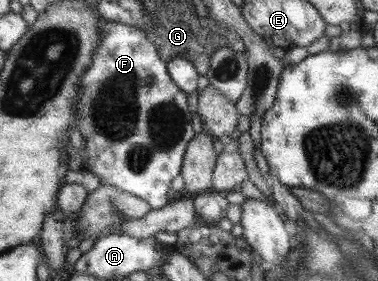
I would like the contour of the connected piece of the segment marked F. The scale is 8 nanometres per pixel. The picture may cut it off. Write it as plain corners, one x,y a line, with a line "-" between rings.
104,21
101,28
99,47
89,67
79,80
76,96
75,127
84,138
82,160
84,169
99,176
100,185
114,186
127,194
147,201
152,209
167,205
167,190
171,181
179,176
184,164
188,144
195,138
191,128
191,112
187,106
187,93
181,89
168,72
168,64
147,35
135,26

